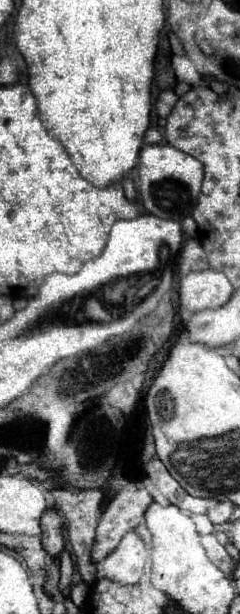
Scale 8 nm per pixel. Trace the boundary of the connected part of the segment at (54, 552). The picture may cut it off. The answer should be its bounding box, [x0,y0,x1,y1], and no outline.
[40,505,68,559]

